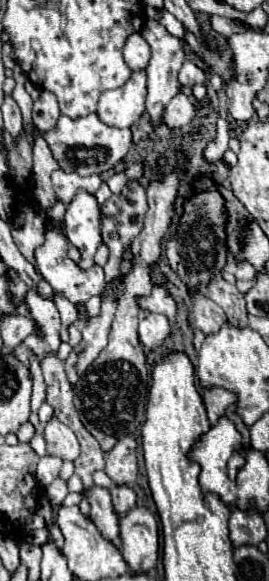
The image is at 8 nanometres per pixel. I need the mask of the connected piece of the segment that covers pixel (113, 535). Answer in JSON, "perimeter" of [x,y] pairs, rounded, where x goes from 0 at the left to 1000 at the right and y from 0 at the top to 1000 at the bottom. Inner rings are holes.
{"perimeter":[[[346,836],[338,847],[257,849],[230,866],[230,871],[260,873],[283,869],[283,861],[323,857],[338,867],[338,895],[375,916],[390,929],[405,929],[420,940],[450,943],[450,926],[442,926],[442,888],[420,874],[405,843]]]}

